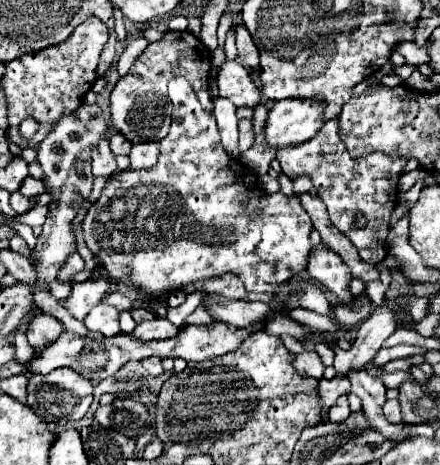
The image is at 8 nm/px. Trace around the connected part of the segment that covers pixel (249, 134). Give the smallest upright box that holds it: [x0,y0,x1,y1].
[239,119,255,153]

